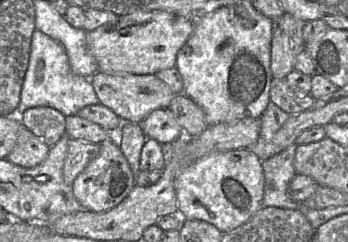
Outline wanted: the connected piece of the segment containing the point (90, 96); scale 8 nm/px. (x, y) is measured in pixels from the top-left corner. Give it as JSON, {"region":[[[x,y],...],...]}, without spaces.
{"region":[[[35,29],[31,37],[28,67],[23,81],[16,117],[29,108],[47,106],[60,111],[65,117],[87,105],[98,104],[99,99],[89,80],[74,73],[63,46],[42,31]]]}

